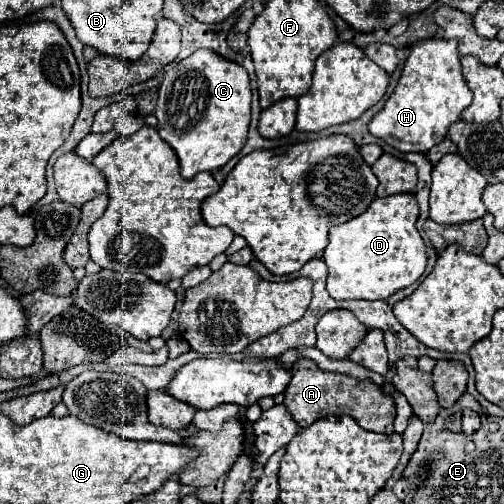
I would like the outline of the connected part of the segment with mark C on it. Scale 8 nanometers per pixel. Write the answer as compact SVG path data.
M199 49L167 69L155 109L157 131L173 147L185 179L201 171L215 171L235 157L247 139L251 115L251 87L247 71L213 51Z

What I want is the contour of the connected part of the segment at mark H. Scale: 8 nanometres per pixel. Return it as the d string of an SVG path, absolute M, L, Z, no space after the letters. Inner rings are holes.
M423 39L413 45L399 83L393 95L385 101L383 109L369 121L369 133L393 145L399 151L427 153L433 145L447 137L451 123L473 101L459 65L457 41L451 39Z

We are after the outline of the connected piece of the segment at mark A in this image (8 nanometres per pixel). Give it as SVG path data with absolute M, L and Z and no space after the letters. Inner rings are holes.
M299 359L291 367L291 383L287 385L287 391L283 393L283 405L291 413L291 417L297 421L299 427L309 427L319 417L325 417L325 413L345 413L357 419L357 423L375 433L391 433L393 421L395 421L395 403L391 397L383 395L381 389L371 379L355 379L345 373L327 373L321 371L313 361Z

